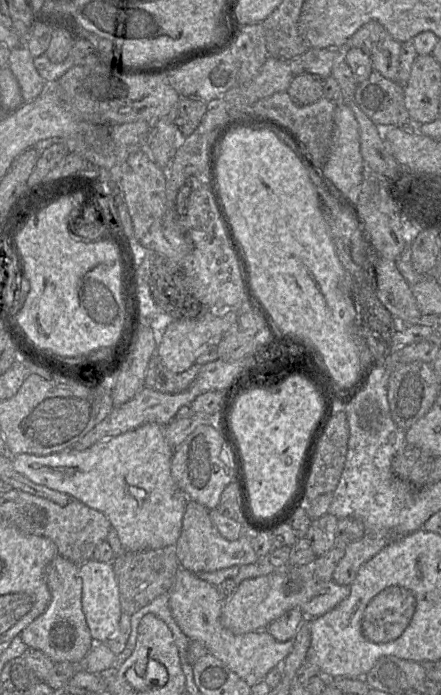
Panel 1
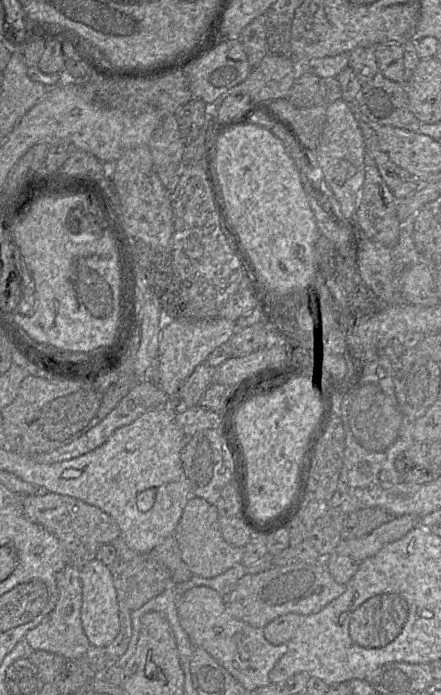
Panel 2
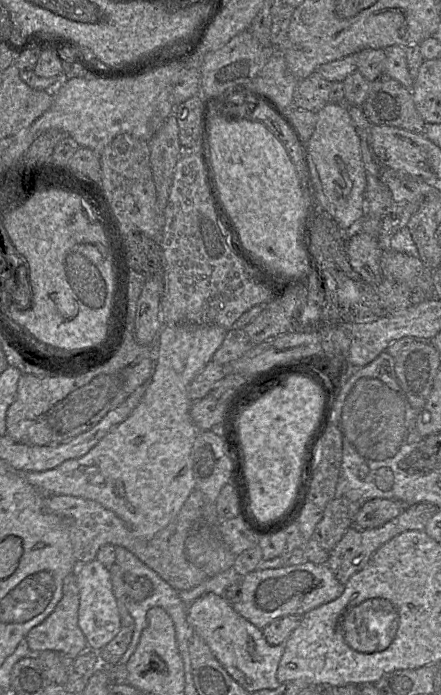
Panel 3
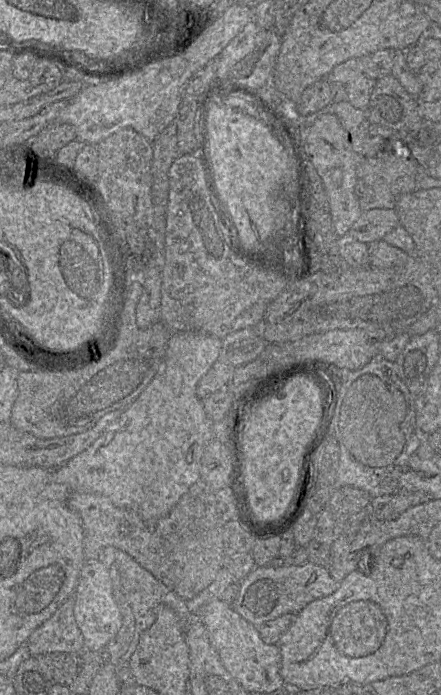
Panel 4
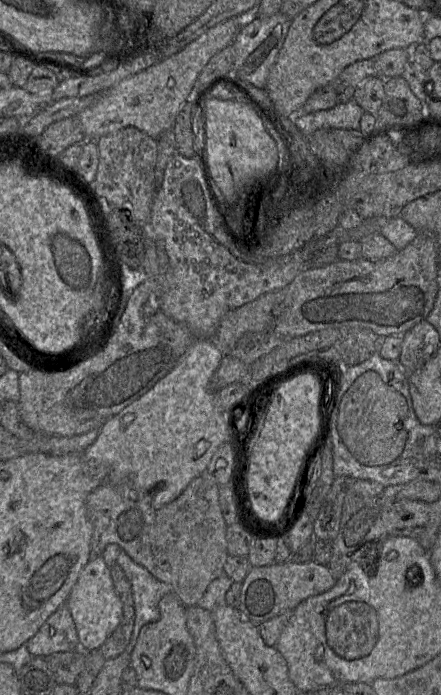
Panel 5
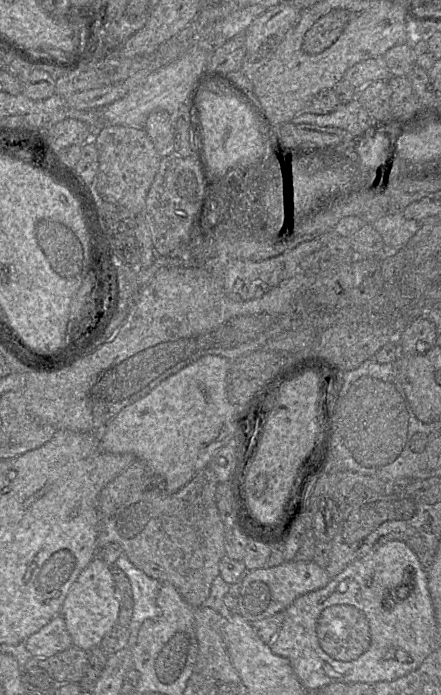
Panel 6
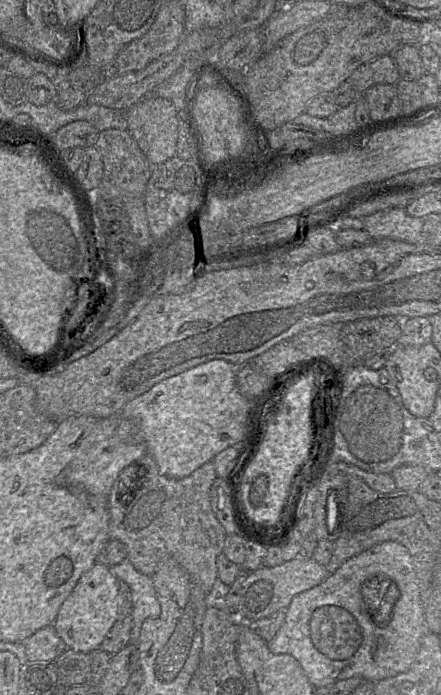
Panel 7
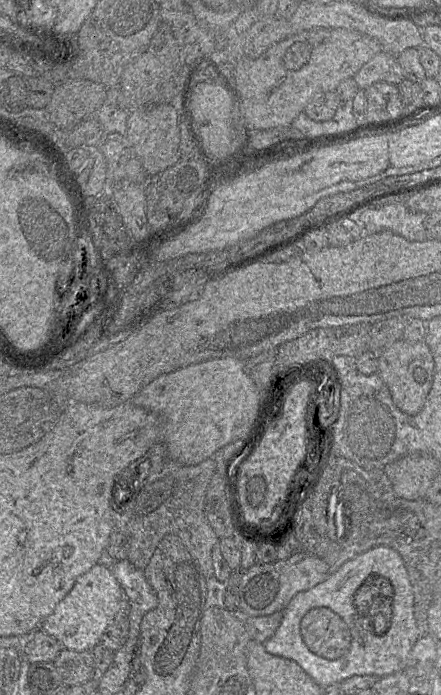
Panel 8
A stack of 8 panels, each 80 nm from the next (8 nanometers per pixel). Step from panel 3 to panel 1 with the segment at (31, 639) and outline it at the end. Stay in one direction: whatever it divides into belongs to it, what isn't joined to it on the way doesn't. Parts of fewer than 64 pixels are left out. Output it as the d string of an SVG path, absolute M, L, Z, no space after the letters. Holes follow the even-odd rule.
M58 554L46 566L45 579L51 600L46 610L21 631L20 638L28 648L40 650L55 663L82 663L95 642L82 609L82 579L79 567Z

